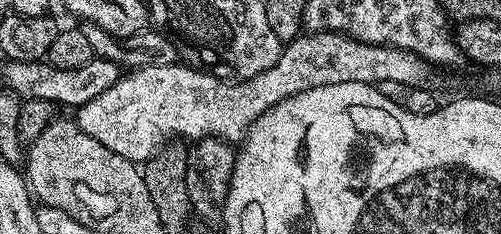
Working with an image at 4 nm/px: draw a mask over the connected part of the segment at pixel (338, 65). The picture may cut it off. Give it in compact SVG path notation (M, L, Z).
M313 32L301 34L290 41L273 67L248 80L222 80L212 76L210 72L192 68L183 62L169 66L145 66L128 71L117 83L109 86L105 94L97 94L93 102L82 104L77 109L77 122L81 130L89 134L89 138L97 138L101 146L109 146L113 154L121 154L121 158L142 165L156 152L162 152L166 145L180 138L198 142L206 136L215 136L228 142L242 141L253 122L261 118L261 114L265 114L285 98L293 98L293 94L301 94L305 90L313 90L319 86L337 86L337 82L365 82L376 86L381 82L405 82L405 86L422 88L428 83L431 72L432 65L412 52L391 48L388 44L366 44L342 32Z

